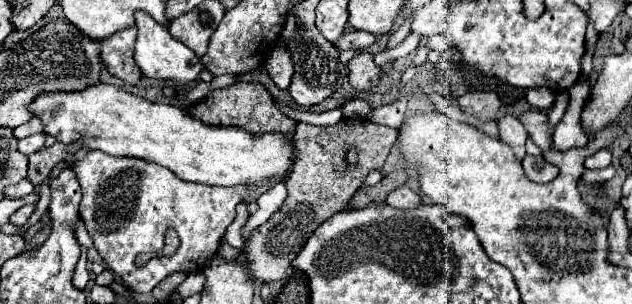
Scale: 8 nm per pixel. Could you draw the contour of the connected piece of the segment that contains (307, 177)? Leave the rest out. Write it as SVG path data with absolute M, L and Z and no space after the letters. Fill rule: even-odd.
M342 119L330 127L298 123L294 131L298 157L294 161L290 177L286 179L288 197L284 205L264 225L256 229L256 233L244 247L250 275L262 283L278 281L286 273L298 251L304 247L312 231L334 213L346 209L348 199L364 183L370 171L382 169L396 141L396 135L396 129L376 125L368 119ZM352 145L358 149L358 165L348 169L342 157Z

